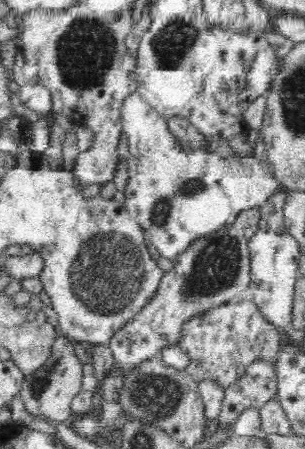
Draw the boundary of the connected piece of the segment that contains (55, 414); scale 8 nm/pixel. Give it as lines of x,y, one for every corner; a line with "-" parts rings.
58,333
52,348
50,348
48,360
42,365
38,365
34,372
25,374
19,394
30,414
41,415
42,420
58,422
69,421
72,417
72,402
81,391
84,366
86,366
86,362
82,362
82,358
80,358
80,348
78,348
80,345
87,349
88,358
92,358
92,364
94,364
95,345
86,344
74,337

